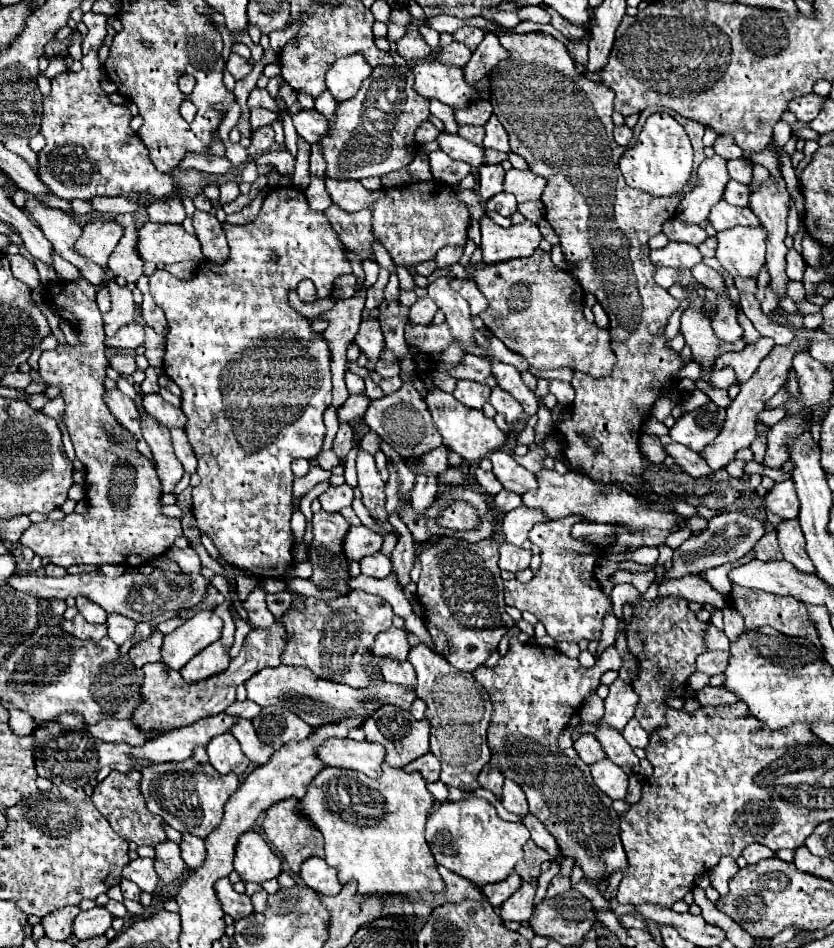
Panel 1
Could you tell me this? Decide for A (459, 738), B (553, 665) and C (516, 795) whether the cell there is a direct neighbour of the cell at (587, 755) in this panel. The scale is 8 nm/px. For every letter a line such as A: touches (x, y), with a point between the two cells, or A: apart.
A: apart
B: touches (584, 762)
C: apart

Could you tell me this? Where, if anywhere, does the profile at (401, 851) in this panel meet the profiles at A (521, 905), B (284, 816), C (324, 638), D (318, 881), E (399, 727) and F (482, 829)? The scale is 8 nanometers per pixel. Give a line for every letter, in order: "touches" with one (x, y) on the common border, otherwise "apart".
A: apart
B: touches (311, 825)
C: apart
D: touches (335, 869)
E: touches (392, 765)
F: touches (425, 836)

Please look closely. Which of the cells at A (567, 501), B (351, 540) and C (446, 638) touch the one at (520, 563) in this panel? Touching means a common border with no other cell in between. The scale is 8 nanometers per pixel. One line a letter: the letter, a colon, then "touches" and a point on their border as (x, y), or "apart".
A: apart
B: apart
C: touches (498, 556)

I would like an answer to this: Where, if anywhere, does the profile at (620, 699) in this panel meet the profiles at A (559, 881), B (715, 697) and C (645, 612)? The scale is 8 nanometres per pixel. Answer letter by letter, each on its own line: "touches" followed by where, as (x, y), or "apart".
A: apart
B: apart
C: touches (636, 696)

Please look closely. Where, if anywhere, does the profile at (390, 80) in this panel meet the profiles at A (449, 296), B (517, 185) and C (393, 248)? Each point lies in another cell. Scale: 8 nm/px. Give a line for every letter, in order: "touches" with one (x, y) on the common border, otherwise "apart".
A: apart
B: apart
C: touches (343, 179)

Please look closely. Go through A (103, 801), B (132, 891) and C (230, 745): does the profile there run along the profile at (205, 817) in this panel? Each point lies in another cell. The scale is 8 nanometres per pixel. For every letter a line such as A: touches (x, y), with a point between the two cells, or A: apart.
A: touches (145, 800)
B: apart
C: touches (222, 773)

